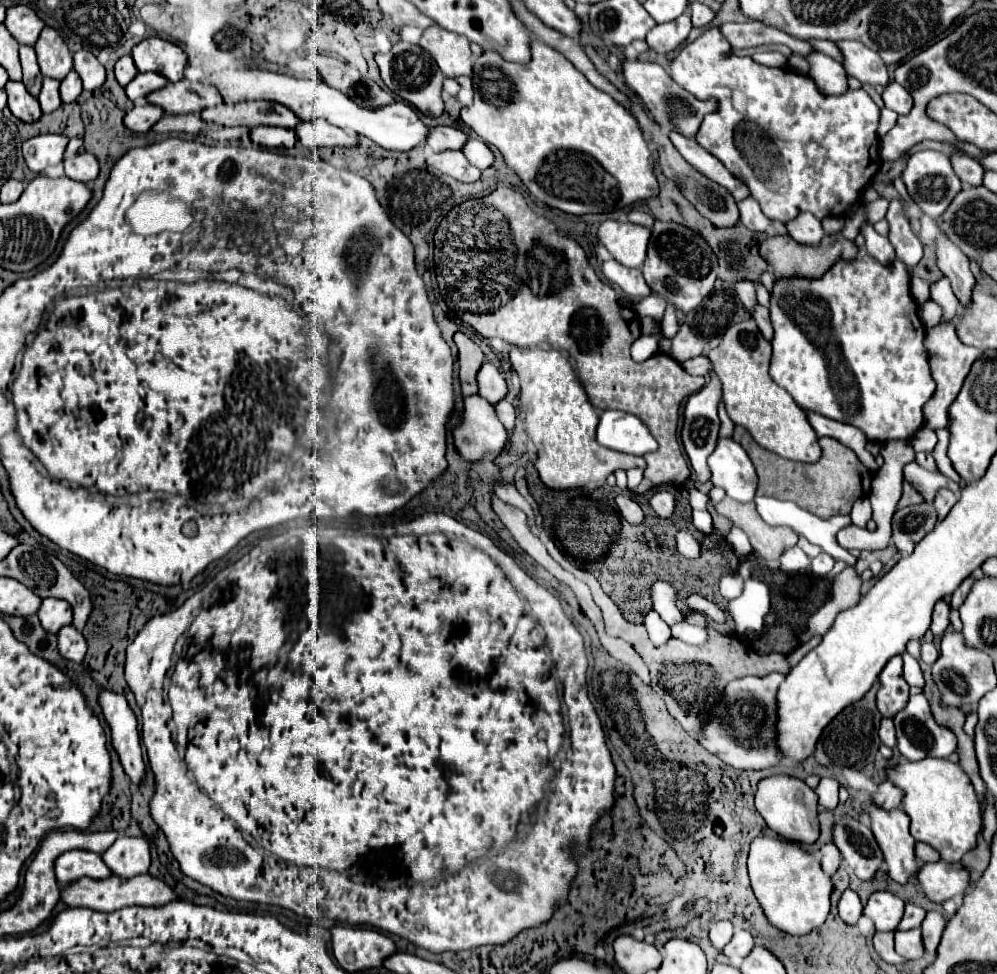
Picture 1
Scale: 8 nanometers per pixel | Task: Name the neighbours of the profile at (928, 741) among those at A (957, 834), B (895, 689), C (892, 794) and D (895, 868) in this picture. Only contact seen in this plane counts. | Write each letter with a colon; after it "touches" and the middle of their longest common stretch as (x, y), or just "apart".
A: touches (924, 758)
B: touches (903, 707)
C: apart
D: apart

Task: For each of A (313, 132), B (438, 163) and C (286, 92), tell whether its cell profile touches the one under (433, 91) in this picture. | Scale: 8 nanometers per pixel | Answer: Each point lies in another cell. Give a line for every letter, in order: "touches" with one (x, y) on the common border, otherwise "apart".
A: apart
B: apart
C: touches (411, 104)

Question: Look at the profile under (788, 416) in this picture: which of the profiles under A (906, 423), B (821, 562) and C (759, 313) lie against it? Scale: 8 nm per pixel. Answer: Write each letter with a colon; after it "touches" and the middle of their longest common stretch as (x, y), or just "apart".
A: touches (778, 384)
B: apart
C: touches (758, 328)

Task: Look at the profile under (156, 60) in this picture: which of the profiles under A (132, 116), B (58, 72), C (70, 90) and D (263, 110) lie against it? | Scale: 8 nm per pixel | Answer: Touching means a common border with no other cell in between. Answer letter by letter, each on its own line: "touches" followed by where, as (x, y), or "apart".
A: apart
B: apart
C: apart
D: apart

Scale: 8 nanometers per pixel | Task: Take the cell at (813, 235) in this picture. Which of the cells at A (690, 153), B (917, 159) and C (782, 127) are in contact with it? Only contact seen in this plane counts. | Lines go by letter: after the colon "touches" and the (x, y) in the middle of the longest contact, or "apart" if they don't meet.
A: apart
B: apart
C: touches (802, 213)

